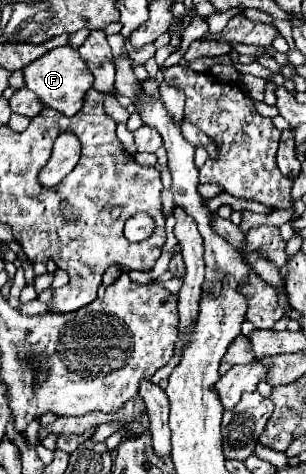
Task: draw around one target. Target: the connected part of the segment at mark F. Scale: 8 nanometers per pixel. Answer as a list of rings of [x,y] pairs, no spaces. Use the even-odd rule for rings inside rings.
[[[69,45],[51,49],[47,55],[35,59],[21,71],[25,77],[25,87],[31,89],[45,107],[51,107],[51,109],[55,109],[63,115],[69,115],[69,117],[79,111],[79,107],[83,105],[83,95],[93,85],[93,75],[89,73],[87,65],[79,57],[77,49],[73,49]]]

